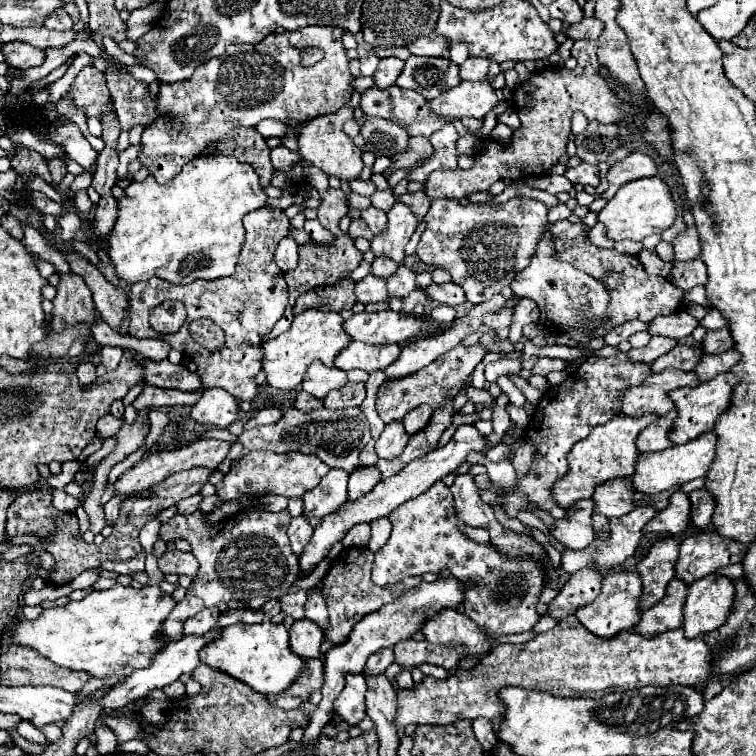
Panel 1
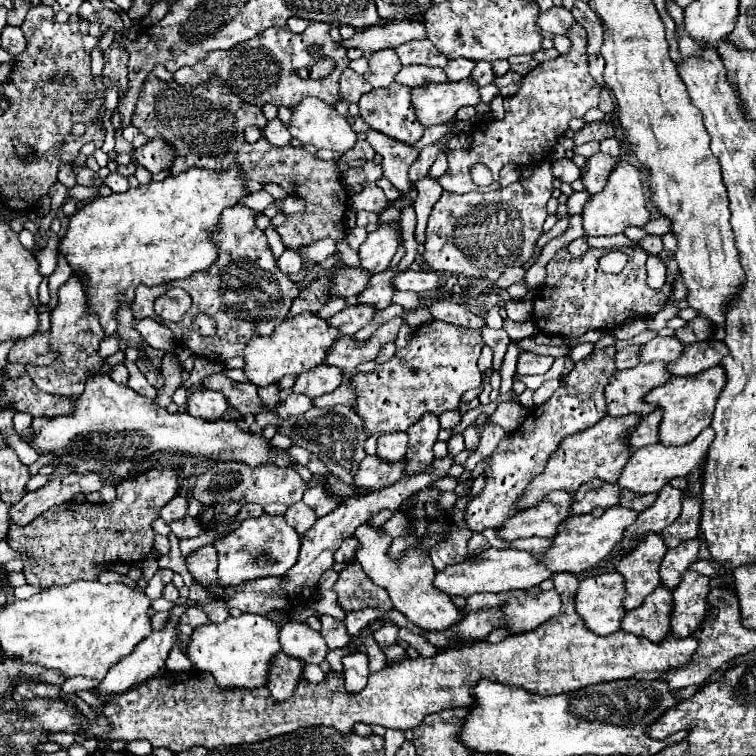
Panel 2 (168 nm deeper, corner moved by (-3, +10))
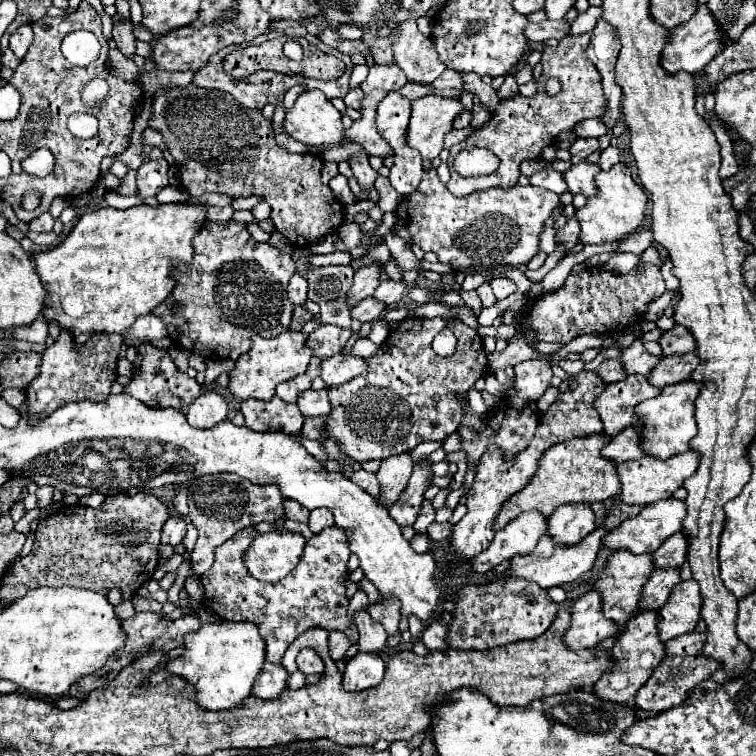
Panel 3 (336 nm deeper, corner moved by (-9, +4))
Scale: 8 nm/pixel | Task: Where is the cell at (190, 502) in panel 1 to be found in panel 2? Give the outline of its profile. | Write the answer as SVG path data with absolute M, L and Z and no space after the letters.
M175 496L171 502L167 502L167 506L163 506L161 510L161 520L171 524L173 520L181 520L187 514L187 500L183 496Z

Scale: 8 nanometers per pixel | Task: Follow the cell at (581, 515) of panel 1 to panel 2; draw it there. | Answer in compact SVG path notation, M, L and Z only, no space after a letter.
M551 492L535 506L515 514L515 518L507 518L507 522L503 522L503 526L497 528L497 534L501 540L507 542L519 538L531 538L531 536L553 538L557 526L569 516L571 500L573 494Z

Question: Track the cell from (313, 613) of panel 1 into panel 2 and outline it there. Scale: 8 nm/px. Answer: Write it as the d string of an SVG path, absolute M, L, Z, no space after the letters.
M321 616L321 624L323 624L321 636L325 638L325 642L331 650L343 648L343 646L347 646L347 642L351 642L351 636L347 634L347 628L343 622L337 622L331 616Z

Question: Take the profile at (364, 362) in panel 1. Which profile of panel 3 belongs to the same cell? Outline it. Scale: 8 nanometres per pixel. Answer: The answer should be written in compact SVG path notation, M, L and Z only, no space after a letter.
M337 354L331 358L325 358L321 362L321 378L325 380L327 386L339 386L349 382L351 378L363 374L367 368L367 362L357 356L347 356L347 354Z

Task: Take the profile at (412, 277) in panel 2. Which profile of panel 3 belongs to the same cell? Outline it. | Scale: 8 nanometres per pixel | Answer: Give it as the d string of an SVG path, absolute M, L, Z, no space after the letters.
M387 280L381 282L381 286L377 288L377 292L373 296L377 296L377 300L381 300L383 304L397 304L407 292L407 284L403 280Z

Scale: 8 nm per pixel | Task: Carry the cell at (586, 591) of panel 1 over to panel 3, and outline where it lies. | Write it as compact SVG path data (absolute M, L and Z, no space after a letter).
M495 580L477 588L477 584L465 584L455 602L453 624L447 632L447 642L455 650L485 650L505 646L511 642L539 638L555 620L559 604L553 602L547 590L527 580Z

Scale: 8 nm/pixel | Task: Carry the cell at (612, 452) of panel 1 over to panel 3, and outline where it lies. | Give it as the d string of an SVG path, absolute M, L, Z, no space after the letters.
M591 434L591 436L579 436L561 444L555 444L545 452L545 458L539 462L539 470L533 476L533 482L527 484L525 490L513 494L501 508L493 528L501 530L505 528L513 518L517 518L521 512L529 510L541 510L543 514L551 514L557 506L573 504L573 502L601 502L611 496L617 496L621 490L619 476L617 476L617 464L605 456L601 456L601 448L611 440L611 436L605 434Z

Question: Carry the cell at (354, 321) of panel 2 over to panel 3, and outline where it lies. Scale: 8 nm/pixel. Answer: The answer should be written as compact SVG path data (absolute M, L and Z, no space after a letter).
M321 324L313 334L309 334L309 346L313 348L315 356L329 358L339 354L351 336L353 336L351 328Z

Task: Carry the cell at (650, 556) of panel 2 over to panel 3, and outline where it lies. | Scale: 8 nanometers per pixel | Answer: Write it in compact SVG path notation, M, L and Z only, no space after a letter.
M619 550L609 558L607 568L599 574L595 588L603 596L603 614L617 624L625 624L637 610L639 610L639 598L643 592L643 586L649 582L651 572L655 570L653 554L639 554L635 556L629 550Z

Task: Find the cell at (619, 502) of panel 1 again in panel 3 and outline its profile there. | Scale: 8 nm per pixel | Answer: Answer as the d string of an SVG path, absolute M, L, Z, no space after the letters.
M579 502L555 508L555 512L549 516L547 534L551 534L559 544L577 544L585 538L585 534L593 532L593 528L591 504Z

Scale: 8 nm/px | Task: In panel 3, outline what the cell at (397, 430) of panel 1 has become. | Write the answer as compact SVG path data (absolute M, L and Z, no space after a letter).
M409 452L381 460L381 468L377 472L377 478L381 480L381 486L385 486L385 492L381 492L379 500L385 502L387 508L403 492L409 476L411 476L411 470L413 470L413 458Z

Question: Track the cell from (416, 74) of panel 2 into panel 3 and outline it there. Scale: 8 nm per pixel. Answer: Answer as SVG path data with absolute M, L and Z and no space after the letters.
M407 82L401 90L399 90L399 94L401 96L405 96L407 100L417 100L417 98L421 98L421 96L427 96L427 94L433 94L435 92L435 88L431 86L431 84L425 84L425 82Z

